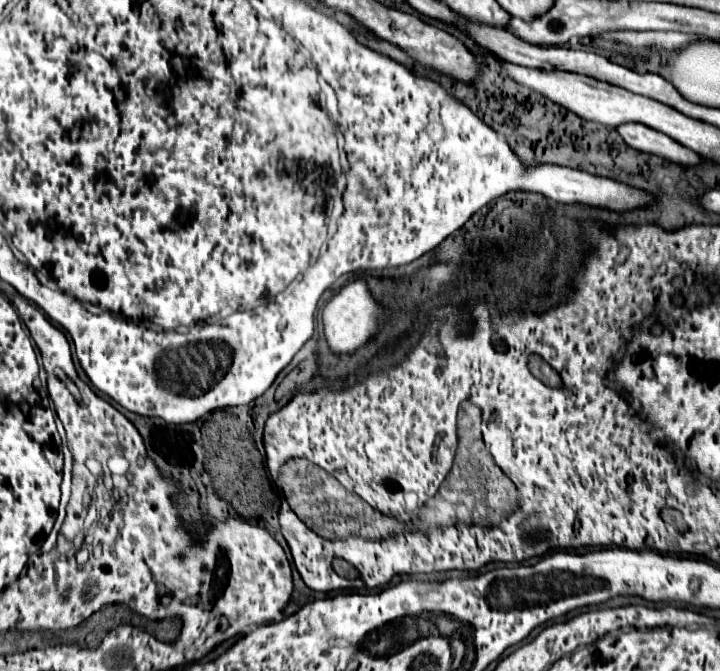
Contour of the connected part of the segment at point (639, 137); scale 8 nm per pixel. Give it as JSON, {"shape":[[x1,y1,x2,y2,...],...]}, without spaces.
{"shape":[[626,123,626,125,620,125,618,131,620,131,622,139,636,151,662,157,670,163,680,165,680,167,696,167,696,165,704,163,702,157,696,155,692,149,676,143,668,135,664,135,656,129,650,129,646,125]]}

